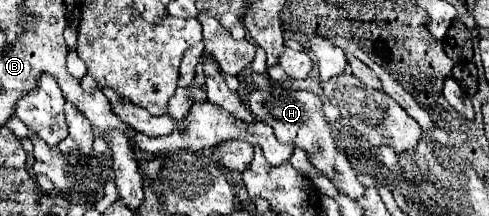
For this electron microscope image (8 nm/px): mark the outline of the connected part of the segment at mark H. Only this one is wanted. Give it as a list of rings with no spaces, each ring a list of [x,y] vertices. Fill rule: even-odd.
[[[282,88],[254,90],[250,94],[250,110],[254,112],[254,116],[260,122],[266,122],[274,128],[274,134],[276,134],[278,142],[294,144],[294,146],[300,146],[302,150],[306,150],[310,164],[318,172],[326,174],[340,194],[344,194],[352,200],[360,200],[364,196],[366,188],[358,182],[356,172],[354,172],[348,156],[336,146],[330,124],[328,124],[328,118],[322,112],[322,100],[316,94],[304,92],[304,90],[286,92]]]

